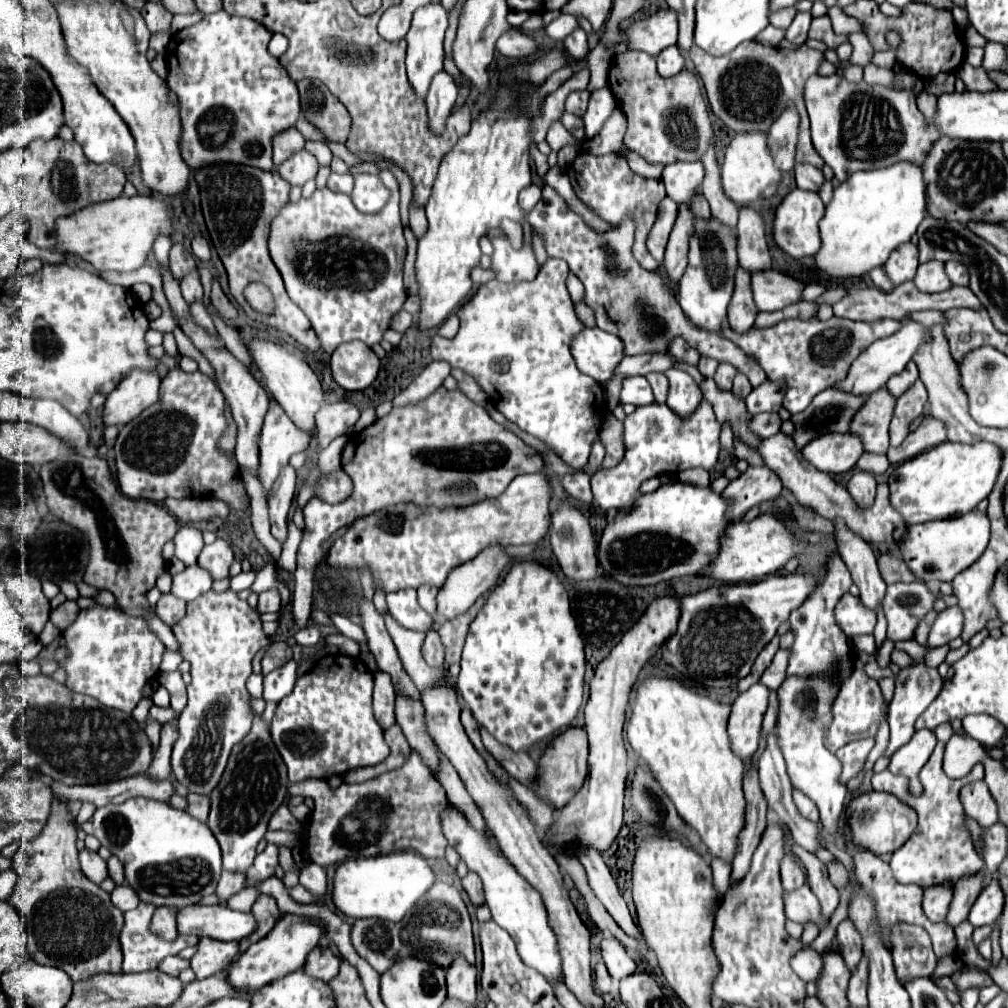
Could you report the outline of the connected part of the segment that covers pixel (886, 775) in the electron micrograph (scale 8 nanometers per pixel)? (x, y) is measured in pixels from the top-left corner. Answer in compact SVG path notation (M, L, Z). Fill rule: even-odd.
M937 743L931 759L925 763L925 767L919 773L919 781L923 783L921 797L909 795L909 791L907 791L909 779L891 775L891 771L887 771L887 769L873 775L875 791L885 791L885 793L895 795L899 801L913 807L919 815L917 829L905 841L905 845L901 849L897 849L891 857L891 869L899 883L915 883L921 887L931 887L931 885L945 883L945 881L957 883L957 879L961 875L983 869L983 859L973 849L971 833L967 831L967 825L965 825L967 813L963 811L961 799L959 799L959 791L967 783L971 783L975 779L983 779L983 763L977 763L973 767L973 771L963 779L949 779L943 771L943 751L945 751L945 745Z

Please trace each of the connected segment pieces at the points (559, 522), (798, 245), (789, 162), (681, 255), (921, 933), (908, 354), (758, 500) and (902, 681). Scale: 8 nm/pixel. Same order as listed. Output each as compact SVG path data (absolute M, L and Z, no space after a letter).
M559 505L553 513L551 513L551 531L549 531L549 537L551 537L551 547L553 547L553 553L563 569L563 573L573 579L573 581L589 581L589 579L595 579L597 577L597 569L599 569L599 563L597 563L597 545L593 541L593 531L589 527L589 521L587 517L573 505Z
M793 189L791 193L787 193L783 197L783 201L777 205L775 209L775 217L773 217L773 227L771 227L771 235L773 241L777 243L777 247L781 251L785 251L787 255L801 259L801 257L811 257L819 251L821 247L821 239L819 239L819 227L817 223L821 221L825 213L825 205L821 201L821 197L815 191L803 191L803 189Z
M789 103L783 115L779 115L779 119L775 119L775 123L769 129L771 155L777 167L785 173L793 171L793 165L795 165L797 127L799 127L799 113L795 111L793 103Z
M687 205L679 207L679 217L671 231L667 251L665 251L665 263L663 263L667 275L673 281L679 281L687 267L687 251L689 251L689 235L693 231L693 217L695 213L691 213Z
M895 925L891 929L893 963L899 975L899 983L907 983L915 977L929 977L937 965L937 957L931 949L931 941L925 929L917 925Z
M907 321L895 335L879 339L871 347L867 347L867 351L863 351L863 355L859 355L859 359L855 359L853 367L847 373L847 379L841 379L839 383L835 383L835 389L851 391L855 395L871 395L873 391L885 387L889 377L901 373L905 369L905 365L911 361L913 353L919 349L919 345L923 345L927 341L929 341L927 327L923 327L915 321Z
M749 467L743 475L733 479L721 493L731 499L731 519L739 519L751 507L771 501L781 493L781 479L769 467Z
M917 661L913 663L911 667L903 667L899 671L899 675L895 677L895 695L889 703L889 727L891 727L891 741L889 741L889 747L885 751L887 757L891 757L899 747L903 747L905 743L909 743L911 735L915 733L913 725L917 721L917 717L929 707L929 703L939 695L943 687L943 679L939 675L939 671L935 667L927 667L925 661Z

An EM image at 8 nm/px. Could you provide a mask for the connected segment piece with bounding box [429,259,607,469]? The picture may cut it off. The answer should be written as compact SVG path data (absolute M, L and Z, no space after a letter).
M547 259L539 269L535 281L529 283L499 283L489 281L477 289L477 293L457 311L461 327L453 339L443 339L439 335L431 341L431 357L435 361L447 361L471 375L477 385L487 393L491 403L505 415L507 421L515 423L521 431L545 441L555 453L563 457L571 467L581 469L587 465L591 445L599 435L603 417L607 415L603 387L583 375L571 355L571 335L583 327L575 315L573 301L569 297L565 279L569 275L567 263L563 259Z

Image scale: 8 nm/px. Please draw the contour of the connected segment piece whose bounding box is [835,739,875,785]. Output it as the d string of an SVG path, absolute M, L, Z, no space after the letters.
M859 739L859 741L853 741L853 743L845 745L845 747L841 747L835 753L837 759L843 763L843 771L839 775L839 783L845 785L847 781L855 779L861 773L863 765L865 765L865 759L867 759L867 755L869 755L873 745L875 745L875 739Z

